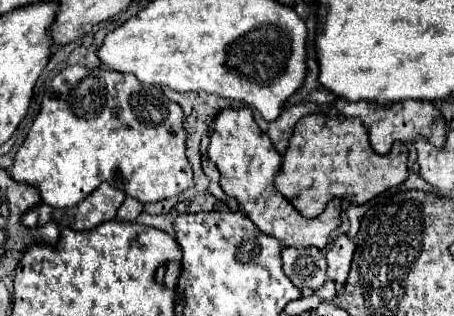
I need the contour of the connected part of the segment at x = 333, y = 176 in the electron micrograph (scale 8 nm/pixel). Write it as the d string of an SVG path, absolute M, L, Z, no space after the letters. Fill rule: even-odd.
M307 115L297 123L289 139L281 171L275 177L275 187L301 215L317 217L335 197L361 205L379 193L401 185L407 177L407 147L403 143L395 143L387 155L377 155L371 149L367 129L359 119Z

